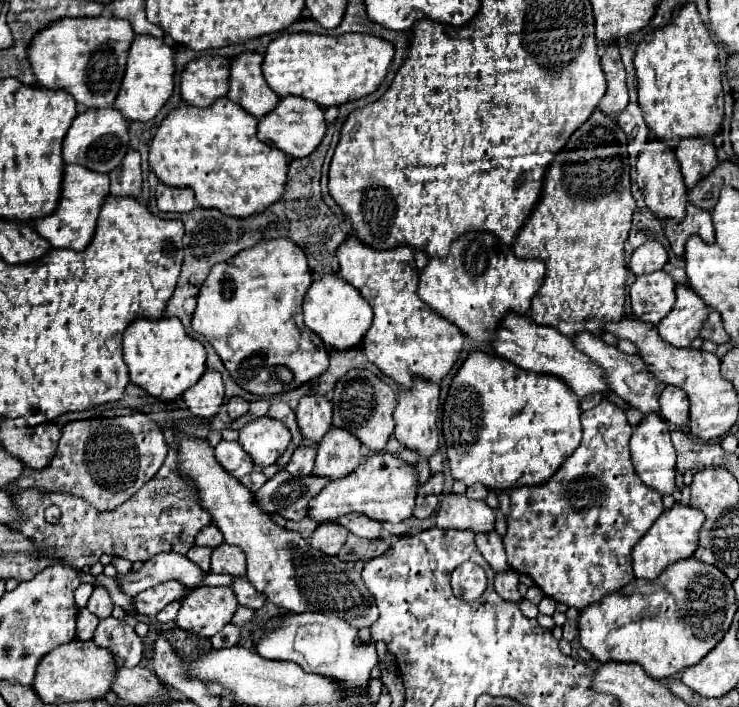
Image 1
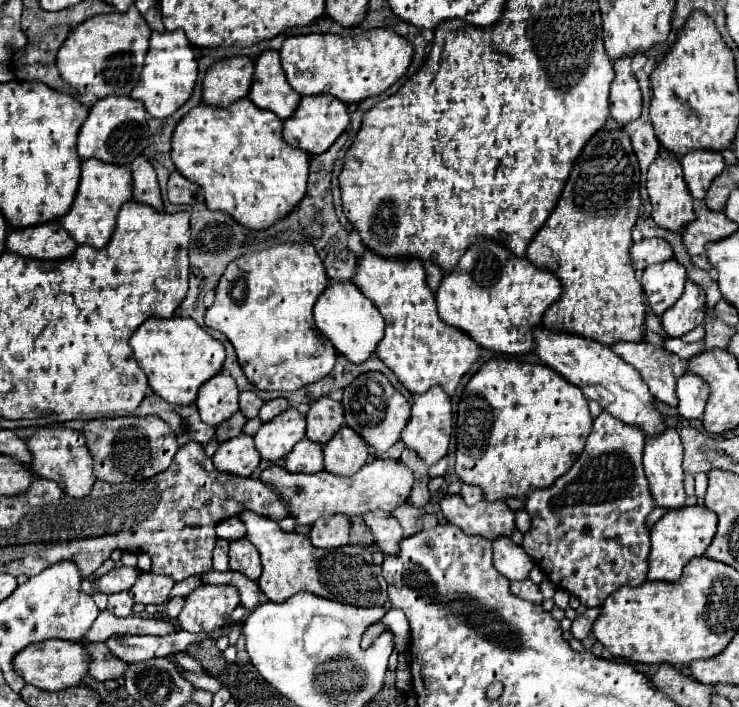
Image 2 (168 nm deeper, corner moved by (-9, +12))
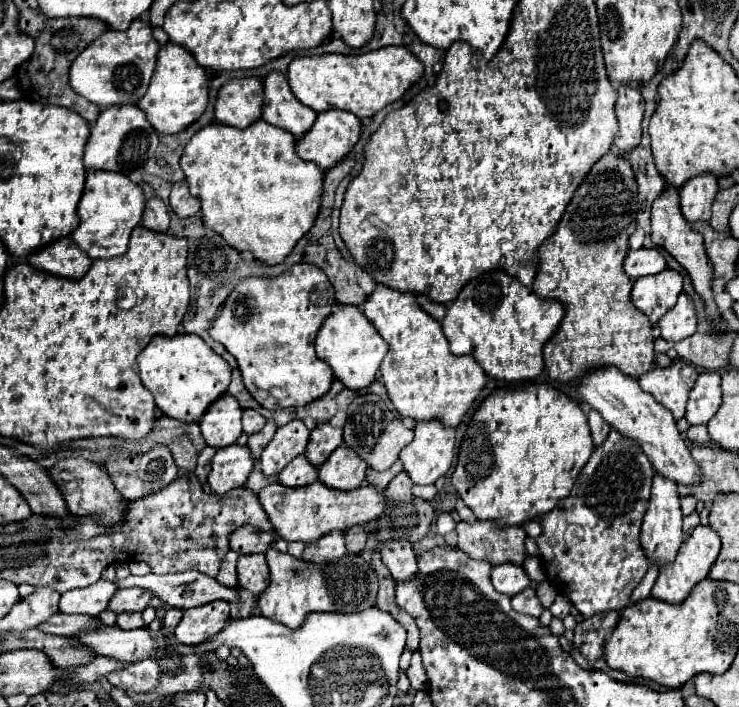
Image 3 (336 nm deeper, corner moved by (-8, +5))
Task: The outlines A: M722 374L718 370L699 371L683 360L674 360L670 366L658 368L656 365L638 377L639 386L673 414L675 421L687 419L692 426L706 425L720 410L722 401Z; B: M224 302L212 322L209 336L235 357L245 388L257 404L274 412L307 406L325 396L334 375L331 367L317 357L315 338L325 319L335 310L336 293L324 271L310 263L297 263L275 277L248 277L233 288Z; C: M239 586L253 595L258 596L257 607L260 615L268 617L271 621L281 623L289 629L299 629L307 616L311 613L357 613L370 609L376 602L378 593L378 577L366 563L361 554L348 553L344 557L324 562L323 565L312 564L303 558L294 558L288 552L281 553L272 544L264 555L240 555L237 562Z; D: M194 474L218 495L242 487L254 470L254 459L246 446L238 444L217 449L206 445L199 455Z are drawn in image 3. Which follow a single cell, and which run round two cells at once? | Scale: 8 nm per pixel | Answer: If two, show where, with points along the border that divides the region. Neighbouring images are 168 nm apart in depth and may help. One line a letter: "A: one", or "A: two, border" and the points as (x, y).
A: two, border (700, 371), (689, 391), (684, 417)
B: one
C: two, border (263, 556), (266, 558), (269, 569), (269, 584), (257, 595)
D: two, border (217, 449), (209, 463), (207, 470), (208, 480)

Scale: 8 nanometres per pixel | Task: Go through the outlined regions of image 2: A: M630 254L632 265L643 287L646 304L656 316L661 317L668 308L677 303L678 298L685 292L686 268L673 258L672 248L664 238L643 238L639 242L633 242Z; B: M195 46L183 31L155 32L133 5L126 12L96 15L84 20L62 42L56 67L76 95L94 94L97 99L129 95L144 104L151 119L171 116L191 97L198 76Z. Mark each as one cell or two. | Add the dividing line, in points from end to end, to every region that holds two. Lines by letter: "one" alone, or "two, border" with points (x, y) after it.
A: two, border (672, 258), (652, 263), (639, 275)
B: two, border (152, 31), (149, 36), (148, 47), (145, 51), (144, 62), (129, 95)

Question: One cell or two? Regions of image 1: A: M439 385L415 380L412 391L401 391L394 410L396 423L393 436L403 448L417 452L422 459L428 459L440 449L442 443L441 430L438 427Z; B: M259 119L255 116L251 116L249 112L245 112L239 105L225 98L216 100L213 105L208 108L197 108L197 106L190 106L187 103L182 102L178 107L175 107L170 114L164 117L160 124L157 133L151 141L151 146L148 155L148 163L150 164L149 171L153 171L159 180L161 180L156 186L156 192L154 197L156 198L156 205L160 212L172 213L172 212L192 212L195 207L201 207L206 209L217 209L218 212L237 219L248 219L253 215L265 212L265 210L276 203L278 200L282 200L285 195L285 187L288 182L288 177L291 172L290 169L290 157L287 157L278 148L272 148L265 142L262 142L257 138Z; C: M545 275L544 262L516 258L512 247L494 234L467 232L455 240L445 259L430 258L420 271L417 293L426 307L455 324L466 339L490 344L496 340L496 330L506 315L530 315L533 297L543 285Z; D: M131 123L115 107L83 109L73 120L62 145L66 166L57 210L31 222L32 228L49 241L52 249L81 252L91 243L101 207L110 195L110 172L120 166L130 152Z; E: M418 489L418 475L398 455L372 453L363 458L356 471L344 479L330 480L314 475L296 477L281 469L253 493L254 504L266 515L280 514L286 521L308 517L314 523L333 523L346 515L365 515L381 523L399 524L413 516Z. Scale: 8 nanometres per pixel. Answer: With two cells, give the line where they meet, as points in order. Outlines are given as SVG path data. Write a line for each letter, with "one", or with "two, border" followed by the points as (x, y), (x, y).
A: one
B: two, border (160, 182), (162, 181), (170, 186), (188, 188), (193, 193), (198, 206)
C: one
D: two, border (65, 164), (79, 163), (94, 171), (109, 173)
E: two, border (329, 479), (306, 505), (306, 516)

